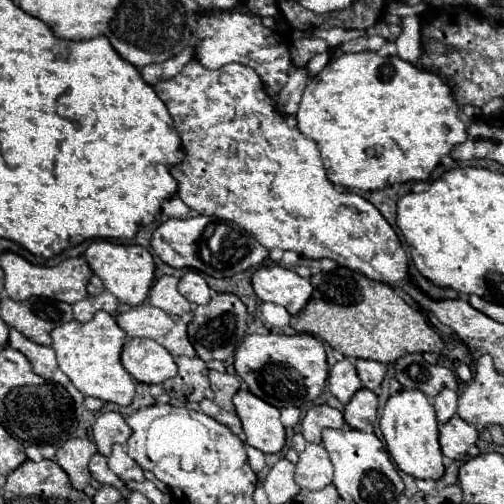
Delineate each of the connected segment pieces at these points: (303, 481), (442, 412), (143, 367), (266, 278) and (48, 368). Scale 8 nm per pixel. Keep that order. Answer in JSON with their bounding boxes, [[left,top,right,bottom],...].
[[296,443,334,489],[432,389,456,423],[122,339,176,383],[252,265,312,315],[10,329,58,379]]

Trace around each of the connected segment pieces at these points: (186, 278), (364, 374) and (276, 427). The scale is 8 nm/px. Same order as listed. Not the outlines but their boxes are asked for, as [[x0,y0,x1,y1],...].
[[178,271,210,305],[352,359,386,389],[234,391,286,453]]

